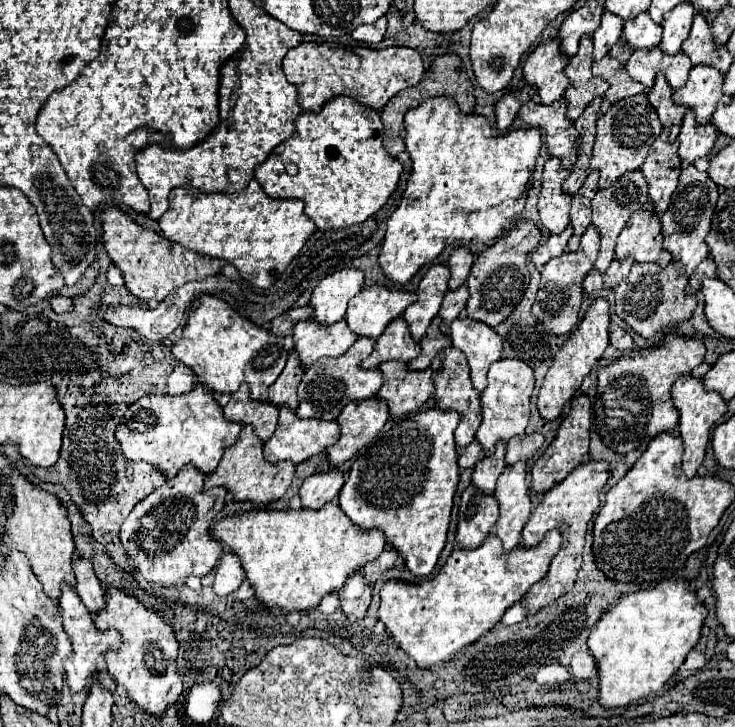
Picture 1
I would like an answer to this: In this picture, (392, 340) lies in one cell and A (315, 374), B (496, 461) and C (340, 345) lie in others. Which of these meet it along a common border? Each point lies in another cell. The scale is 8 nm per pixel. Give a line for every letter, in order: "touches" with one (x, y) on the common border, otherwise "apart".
A: touches (367, 357)
B: apart
C: apart

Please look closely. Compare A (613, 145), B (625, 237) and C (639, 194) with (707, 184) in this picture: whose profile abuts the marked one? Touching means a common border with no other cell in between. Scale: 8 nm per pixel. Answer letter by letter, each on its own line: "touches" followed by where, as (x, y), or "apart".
A: apart
B: touches (662, 240)
C: apart

